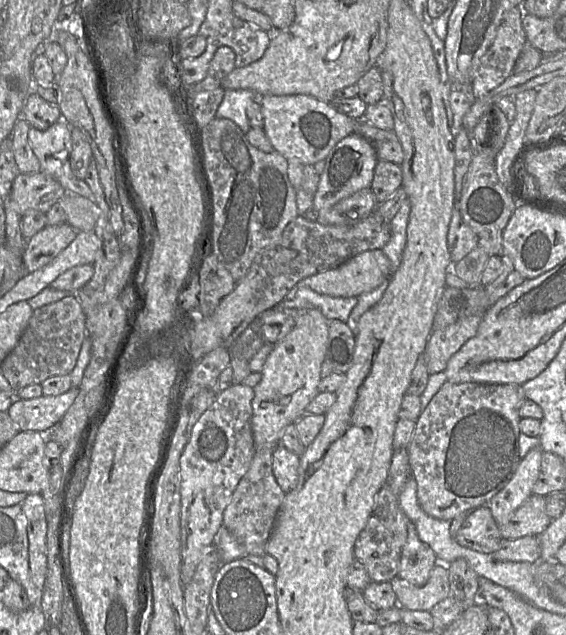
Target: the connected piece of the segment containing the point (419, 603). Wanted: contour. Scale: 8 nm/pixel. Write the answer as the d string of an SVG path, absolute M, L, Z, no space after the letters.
M437 558L425 585L412 585L399 576L394 577L390 584L396 594L397 605L409 610L431 611L437 603L451 595L447 566Z

